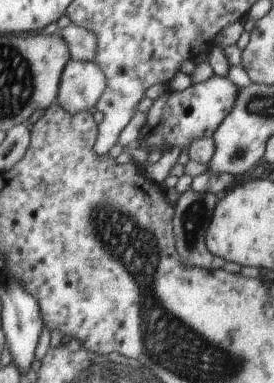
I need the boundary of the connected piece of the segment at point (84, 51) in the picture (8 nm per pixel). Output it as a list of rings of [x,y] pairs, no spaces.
[[[69,24],[58,30],[60,38],[66,42],[70,59],[82,61],[94,61],[94,56],[99,52],[100,42],[96,34],[92,34],[85,28]]]

